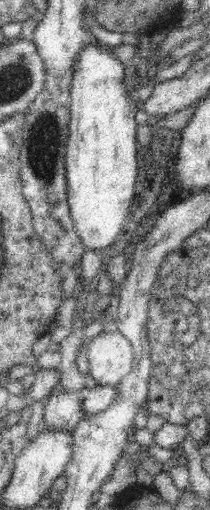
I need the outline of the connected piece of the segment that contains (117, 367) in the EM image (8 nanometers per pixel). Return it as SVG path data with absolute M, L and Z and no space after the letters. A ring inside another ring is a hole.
M102 331L88 345L89 373L100 385L118 385L132 370L132 343L120 333Z

